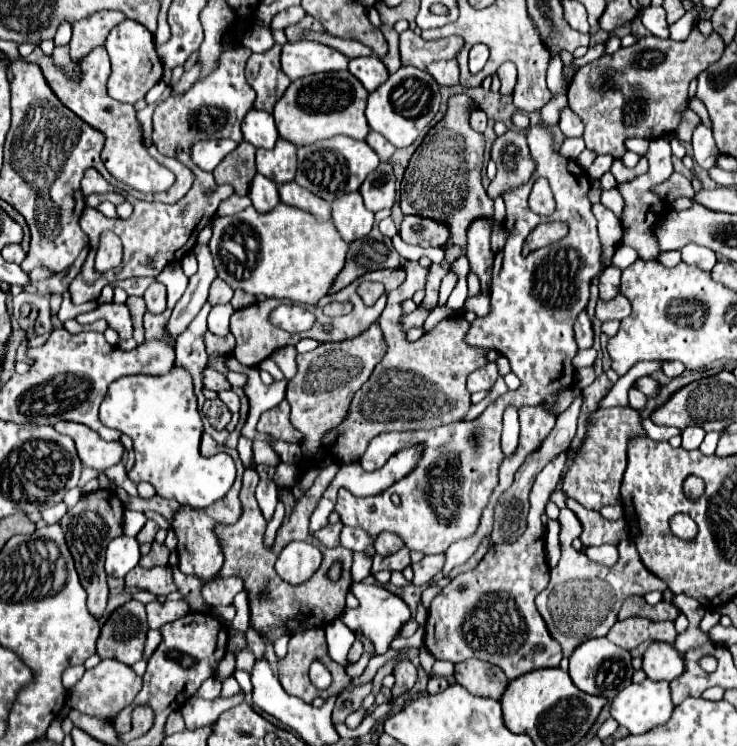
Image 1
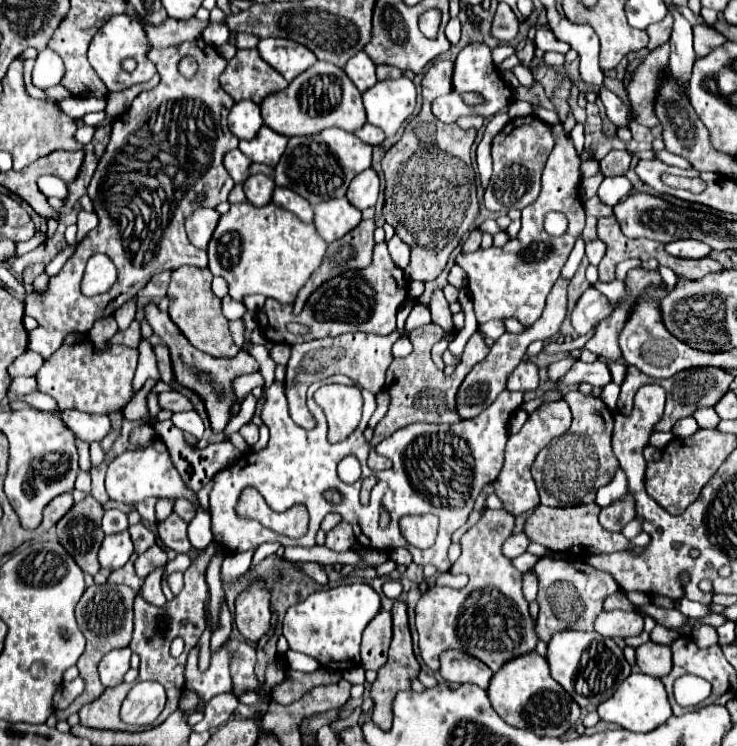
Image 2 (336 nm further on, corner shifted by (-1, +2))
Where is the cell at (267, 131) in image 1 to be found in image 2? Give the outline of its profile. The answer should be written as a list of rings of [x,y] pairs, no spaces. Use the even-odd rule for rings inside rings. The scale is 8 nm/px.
[[[251,100],[235,102],[229,112],[229,128],[239,140],[251,140],[259,126],[263,126],[261,110],[257,104],[251,104]]]

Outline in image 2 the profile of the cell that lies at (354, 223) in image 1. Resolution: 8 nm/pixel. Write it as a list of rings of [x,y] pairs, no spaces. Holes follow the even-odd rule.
[[[347,198],[327,200],[315,206],[315,226],[325,242],[335,242],[361,222],[361,210],[353,208]]]

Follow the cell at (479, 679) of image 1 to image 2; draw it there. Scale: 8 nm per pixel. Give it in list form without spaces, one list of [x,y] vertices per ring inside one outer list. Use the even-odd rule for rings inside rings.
[[[445,650],[441,654],[441,676],[447,682],[457,684],[477,684],[481,688],[489,688],[489,680],[493,678],[493,672],[487,664],[481,660],[461,652],[461,650]]]

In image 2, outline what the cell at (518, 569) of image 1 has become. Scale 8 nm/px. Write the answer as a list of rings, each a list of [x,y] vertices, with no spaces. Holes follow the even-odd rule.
[[[487,508],[481,520],[469,528],[461,538],[461,556],[451,566],[451,574],[467,574],[469,584],[463,590],[453,590],[449,586],[433,586],[427,590],[427,594],[421,596],[417,608],[415,608],[415,626],[419,632],[419,650],[423,662],[435,672],[439,670],[439,656],[443,650],[463,650],[481,662],[485,662],[493,672],[501,670],[503,664],[509,660],[523,656],[527,652],[533,652],[539,636],[535,632],[535,620],[529,614],[529,602],[525,600],[521,592],[521,572],[513,566],[513,560],[507,558],[501,552],[503,542],[513,534],[515,528],[515,516],[507,510],[491,510]]]

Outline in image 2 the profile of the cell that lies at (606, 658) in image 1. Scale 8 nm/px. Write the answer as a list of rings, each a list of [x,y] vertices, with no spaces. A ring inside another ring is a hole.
[[[567,630],[559,632],[547,644],[547,662],[551,666],[551,676],[573,696],[573,700],[585,708],[589,704],[599,706],[603,700],[611,698],[615,688],[631,674],[631,666],[623,656],[623,650],[613,638],[599,636],[597,632]]]

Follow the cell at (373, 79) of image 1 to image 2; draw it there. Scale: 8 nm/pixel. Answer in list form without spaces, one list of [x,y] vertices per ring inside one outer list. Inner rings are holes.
[[[365,52],[355,54],[355,56],[347,62],[345,72],[347,72],[347,76],[353,80],[353,84],[355,84],[361,92],[365,92],[367,88],[371,88],[371,86],[377,82],[375,62],[373,62]]]

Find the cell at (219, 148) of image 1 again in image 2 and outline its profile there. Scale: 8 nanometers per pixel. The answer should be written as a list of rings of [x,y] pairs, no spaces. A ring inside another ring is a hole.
[[[239,148],[227,152],[225,158],[223,158],[223,164],[225,164],[227,172],[231,174],[231,178],[233,178],[237,184],[245,182],[245,178],[247,178],[247,168],[249,168],[251,160],[249,160]]]

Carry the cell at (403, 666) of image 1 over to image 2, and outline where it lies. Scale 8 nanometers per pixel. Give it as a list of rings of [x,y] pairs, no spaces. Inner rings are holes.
[[[395,602],[391,614],[393,614],[393,642],[391,642],[391,648],[389,648],[389,660],[387,660],[385,666],[379,668],[379,672],[377,672],[379,676],[377,676],[377,680],[373,682],[373,688],[371,688],[371,698],[375,702],[371,718],[383,730],[391,728],[391,720],[393,720],[391,704],[395,700],[395,694],[401,692],[401,690],[409,690],[411,680],[415,680],[417,674],[419,674],[419,662],[413,654],[411,634],[409,634],[409,626],[407,626],[407,606],[403,602]]]

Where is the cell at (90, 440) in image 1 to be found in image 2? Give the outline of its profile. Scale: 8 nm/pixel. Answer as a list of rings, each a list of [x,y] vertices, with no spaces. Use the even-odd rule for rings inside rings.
[[[63,410],[61,416],[63,422],[75,432],[75,436],[87,444],[101,442],[111,430],[111,422],[107,416],[89,416],[79,410]]]

